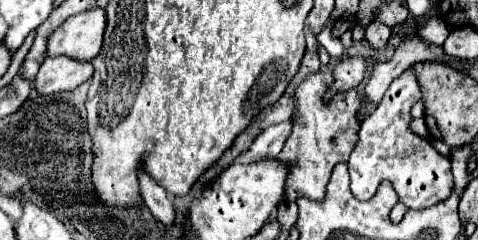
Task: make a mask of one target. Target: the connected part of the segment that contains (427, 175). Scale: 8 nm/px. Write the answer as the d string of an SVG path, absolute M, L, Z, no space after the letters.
M411 70L403 72L397 80L391 82L383 100L367 120L363 120L359 130L357 146L349 156L349 174L351 174L351 192L359 200L369 200L375 194L375 188L381 180L389 180L399 196L399 202L413 210L429 208L445 200L453 190L451 160L439 154L429 140L411 132L411 108L421 98L417 80Z

